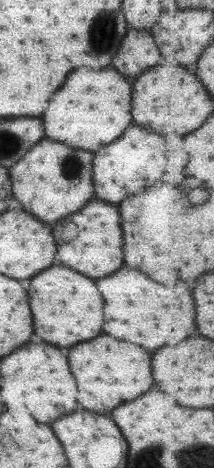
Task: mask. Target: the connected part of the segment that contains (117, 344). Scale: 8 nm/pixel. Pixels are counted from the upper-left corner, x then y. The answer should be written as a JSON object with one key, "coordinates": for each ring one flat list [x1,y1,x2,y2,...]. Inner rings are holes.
{"coordinates":[[109,335,95,337,87,343,77,343,69,349,69,371,77,383,77,403,87,411,97,411,109,417,109,411,123,401,131,401,151,389,149,353,141,347,125,341,117,341]]}

